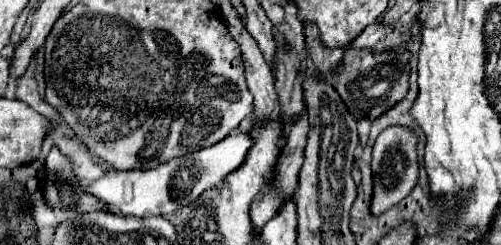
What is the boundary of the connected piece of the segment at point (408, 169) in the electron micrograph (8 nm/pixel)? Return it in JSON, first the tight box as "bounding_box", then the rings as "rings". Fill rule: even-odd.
{"bounding_box":[370,125,418,215],"rings":[[[392,125],[382,131],[382,135],[376,139],[372,149],[372,177],[374,177],[374,189],[370,199],[370,213],[382,215],[384,211],[398,205],[418,183],[418,135],[406,127]]]}

